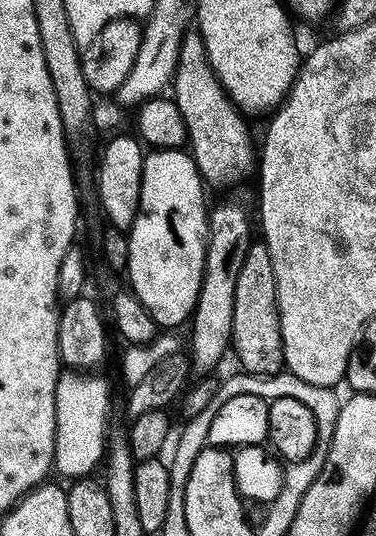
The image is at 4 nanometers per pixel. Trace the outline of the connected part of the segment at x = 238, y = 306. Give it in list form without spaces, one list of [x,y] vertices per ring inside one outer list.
[[[264,240],[250,242],[244,255],[243,266],[235,281],[235,306],[232,317],[231,349],[242,372],[250,375],[278,375],[284,370],[285,354],[282,349],[282,329],[277,305],[277,286],[270,251]]]

